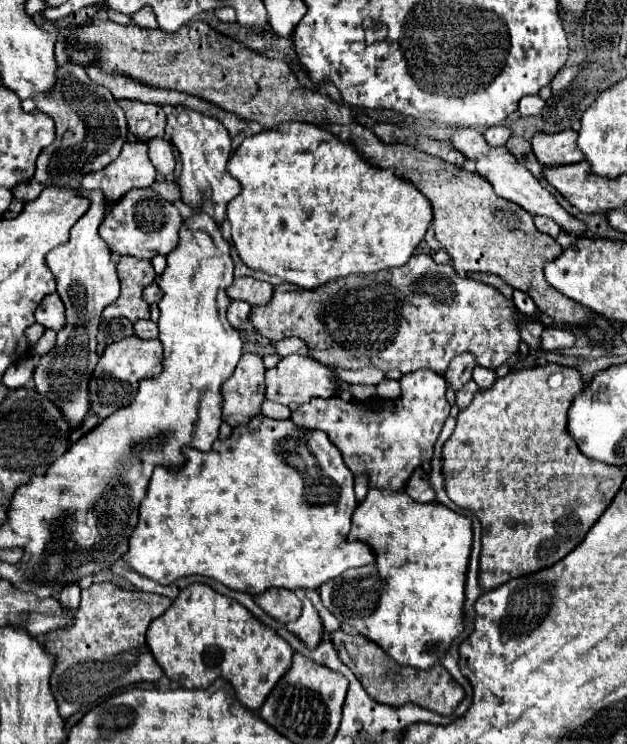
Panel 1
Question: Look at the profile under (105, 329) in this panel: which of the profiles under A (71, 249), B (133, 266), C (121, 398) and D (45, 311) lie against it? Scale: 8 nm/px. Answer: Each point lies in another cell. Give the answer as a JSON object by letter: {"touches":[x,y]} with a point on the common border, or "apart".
{"A":{"touches":[96,339]},"B":{"touches":[119,316]},"C":{"touches":[115,341]},"D":"apart"}

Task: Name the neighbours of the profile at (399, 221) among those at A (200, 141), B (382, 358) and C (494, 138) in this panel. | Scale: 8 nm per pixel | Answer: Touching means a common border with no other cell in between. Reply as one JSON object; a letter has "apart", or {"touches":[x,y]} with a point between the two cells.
{"A":{"touches":[237,180]},"B":{"touches":[349,275]},"C":"apart"}

